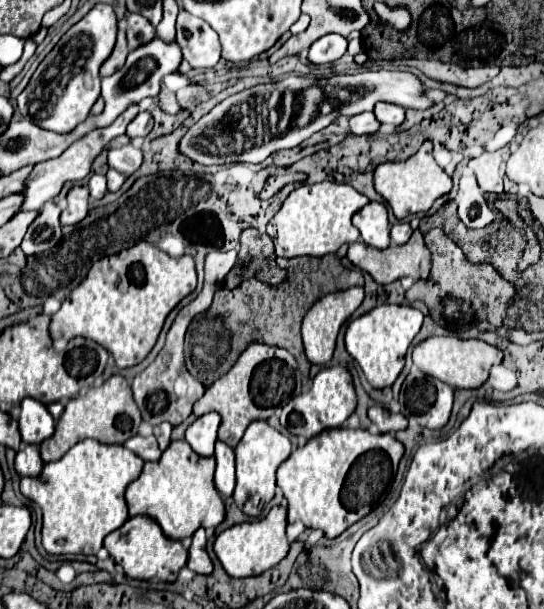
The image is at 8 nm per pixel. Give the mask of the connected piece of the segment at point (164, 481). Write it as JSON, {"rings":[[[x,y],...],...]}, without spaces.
{"rings":[[[171,441],[161,459],[155,463],[145,463],[141,475],[127,485],[125,501],[129,507],[129,517],[147,515],[159,523],[169,539],[177,541],[191,537],[199,527],[217,527],[225,519],[225,505],[215,491],[213,473],[213,457],[197,455],[185,441]]]}

